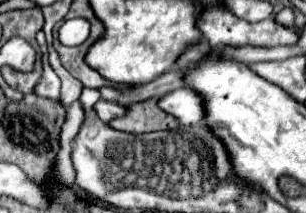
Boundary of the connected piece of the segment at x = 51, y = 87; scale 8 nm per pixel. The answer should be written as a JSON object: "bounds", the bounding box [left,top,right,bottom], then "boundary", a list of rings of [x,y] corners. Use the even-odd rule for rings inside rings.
{"bounds":[35,31,61,101],"boundary":[[[39,31],[36,35],[37,43],[42,53],[41,61],[43,66],[43,74],[39,83],[35,85],[35,93],[39,97],[47,97],[47,99],[53,99],[53,101],[59,101],[59,87],[61,87],[61,81],[59,77],[55,75],[55,71],[51,69],[48,61],[48,50],[45,45],[45,37],[43,37],[43,31]]]}

